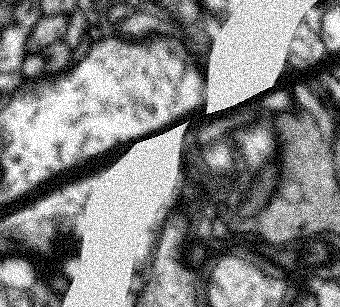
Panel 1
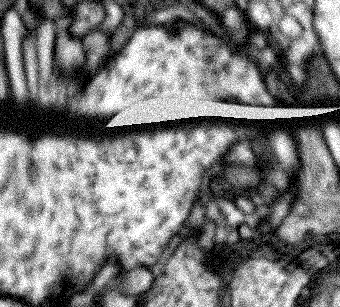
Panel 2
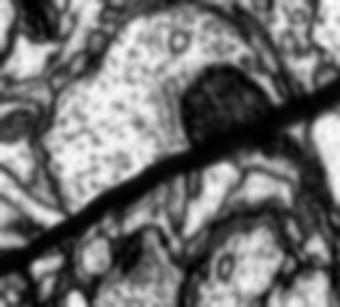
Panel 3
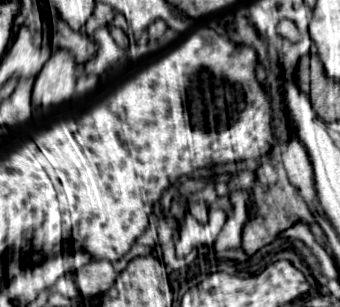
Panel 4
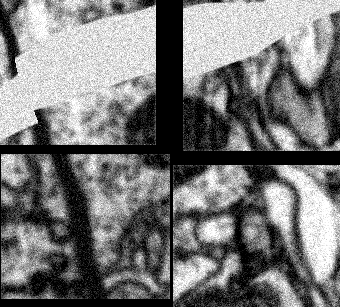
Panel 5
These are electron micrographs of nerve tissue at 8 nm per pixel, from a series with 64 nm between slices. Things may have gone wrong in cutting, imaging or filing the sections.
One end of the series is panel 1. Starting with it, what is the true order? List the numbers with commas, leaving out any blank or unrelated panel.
1, 2, 4, 5, 3

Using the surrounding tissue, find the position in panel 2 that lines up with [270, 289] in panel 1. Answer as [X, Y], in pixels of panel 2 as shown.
[285, 292]

